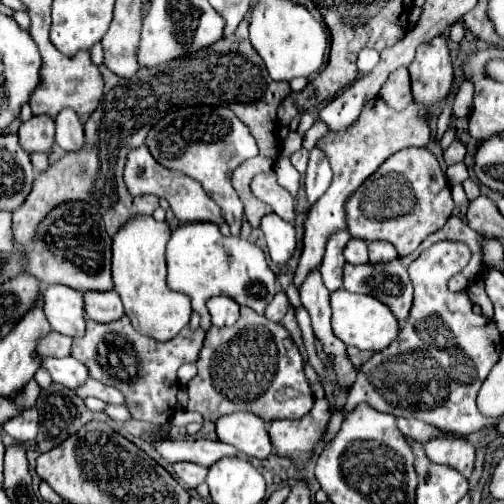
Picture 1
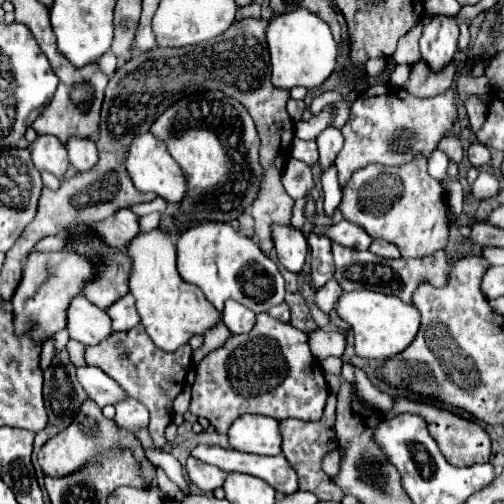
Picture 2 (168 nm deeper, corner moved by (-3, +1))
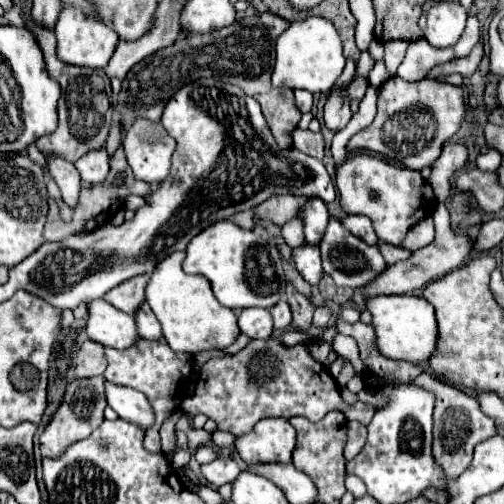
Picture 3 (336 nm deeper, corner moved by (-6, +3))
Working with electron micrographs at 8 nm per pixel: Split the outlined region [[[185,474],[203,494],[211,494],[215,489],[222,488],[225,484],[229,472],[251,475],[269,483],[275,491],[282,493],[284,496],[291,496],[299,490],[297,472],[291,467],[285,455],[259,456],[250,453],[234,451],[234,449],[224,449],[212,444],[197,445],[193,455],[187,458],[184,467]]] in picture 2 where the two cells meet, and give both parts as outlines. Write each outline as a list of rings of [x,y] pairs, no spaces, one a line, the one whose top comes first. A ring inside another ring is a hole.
[[[212,444],[197,445],[193,451],[195,459],[214,465],[223,471],[251,475],[269,483],[275,491],[291,496],[299,490],[297,472],[285,455],[259,456],[224,449]]]
[[[193,455],[187,458],[184,470],[188,479],[201,489],[203,494],[211,494],[215,489],[222,488],[229,475],[229,472],[214,465],[202,463]]]

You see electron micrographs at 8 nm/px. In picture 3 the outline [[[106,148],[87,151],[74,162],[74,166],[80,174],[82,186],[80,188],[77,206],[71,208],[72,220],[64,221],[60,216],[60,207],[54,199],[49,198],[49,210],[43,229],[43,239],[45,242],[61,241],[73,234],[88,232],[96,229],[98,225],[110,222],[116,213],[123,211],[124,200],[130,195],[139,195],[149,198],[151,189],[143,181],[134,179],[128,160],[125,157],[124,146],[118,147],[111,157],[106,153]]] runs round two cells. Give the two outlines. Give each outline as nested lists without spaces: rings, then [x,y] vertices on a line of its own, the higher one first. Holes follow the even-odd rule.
[[[120,146],[114,151],[114,155],[109,157],[110,170],[108,176],[105,178],[105,182],[90,186],[81,186],[77,206],[71,208],[71,221],[64,221],[62,219],[58,203],[54,199],[49,198],[49,210],[43,229],[43,239],[45,239],[45,242],[61,241],[61,239],[73,234],[88,232],[90,229],[96,229],[98,225],[104,225],[104,223],[110,222],[116,213],[123,211],[124,200],[130,195],[139,195],[146,199],[149,198],[151,194],[149,185],[143,181],[134,179],[133,171],[131,171],[130,165],[127,163],[128,160],[125,154],[124,146]]]
[[[106,148],[87,151],[74,162],[74,166],[80,174],[82,185],[90,186],[96,183],[105,182],[106,176],[110,170],[109,156]]]

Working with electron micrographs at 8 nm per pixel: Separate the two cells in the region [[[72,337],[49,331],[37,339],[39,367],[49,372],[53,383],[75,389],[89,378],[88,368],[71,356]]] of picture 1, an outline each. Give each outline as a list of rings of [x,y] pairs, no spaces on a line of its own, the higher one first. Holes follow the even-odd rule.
[[[49,331],[37,339],[37,351],[39,356],[52,356],[64,358],[71,355],[72,337],[58,332]]]
[[[71,355],[64,358],[39,356],[39,367],[49,372],[53,383],[75,389],[89,378],[88,368]]]

